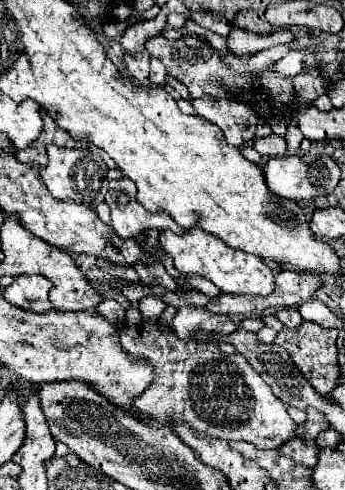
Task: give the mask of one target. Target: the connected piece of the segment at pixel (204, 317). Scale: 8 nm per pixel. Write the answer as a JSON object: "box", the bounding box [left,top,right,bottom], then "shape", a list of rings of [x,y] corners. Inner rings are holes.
{"box":[172,305,238,341],"shape":[[[184,305],[184,309],[178,309],[174,321],[172,321],[172,331],[182,339],[182,341],[190,341],[190,331],[212,331],[212,333],[234,333],[238,329],[238,325],[228,317],[228,315],[216,315],[204,307],[188,307]]]}

